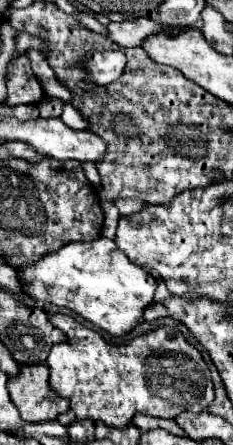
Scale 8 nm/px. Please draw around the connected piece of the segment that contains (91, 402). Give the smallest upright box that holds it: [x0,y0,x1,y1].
[49,315,213,429]

